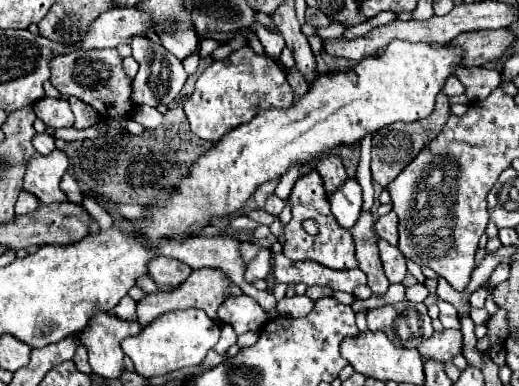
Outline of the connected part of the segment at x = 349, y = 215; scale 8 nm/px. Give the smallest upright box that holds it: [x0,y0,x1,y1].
[328,179,362,229]

